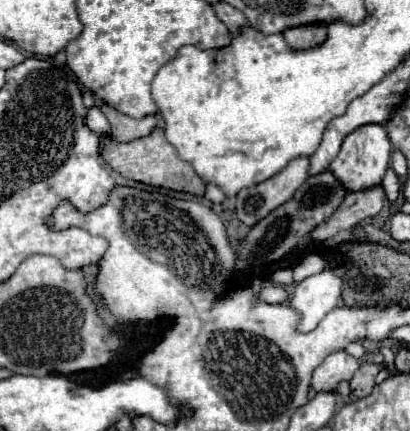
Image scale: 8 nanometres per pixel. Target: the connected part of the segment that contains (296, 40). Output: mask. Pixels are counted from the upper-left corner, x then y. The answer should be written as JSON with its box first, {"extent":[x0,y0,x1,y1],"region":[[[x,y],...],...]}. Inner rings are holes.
{"extent":[283,25,327,51],"region":[[[313,25],[313,27],[293,27],[283,33],[289,49],[293,51],[307,51],[319,47],[327,39],[327,25]]]}

